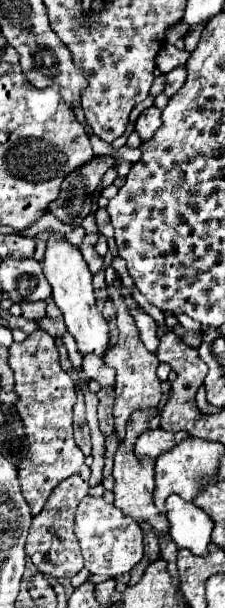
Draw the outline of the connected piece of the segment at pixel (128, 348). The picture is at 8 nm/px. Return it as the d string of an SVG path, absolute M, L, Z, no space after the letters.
M117 274L117 278L107 284L107 294L109 294L109 300L113 302L113 306L117 308L117 328L119 328L119 340L113 348L109 348L109 352L103 356L105 364L115 368L115 408L113 408L113 418L115 418L115 436L119 438L119 442L123 440L125 436L125 426L129 424L131 420L131 414L135 410L153 410L159 400L161 400L161 380L157 378L157 366L159 366L159 360L155 354L151 354L145 344L141 342L141 336L139 336L139 330L135 326L135 320L133 316L129 314L129 308L125 304L125 298L121 294L121 278Z

